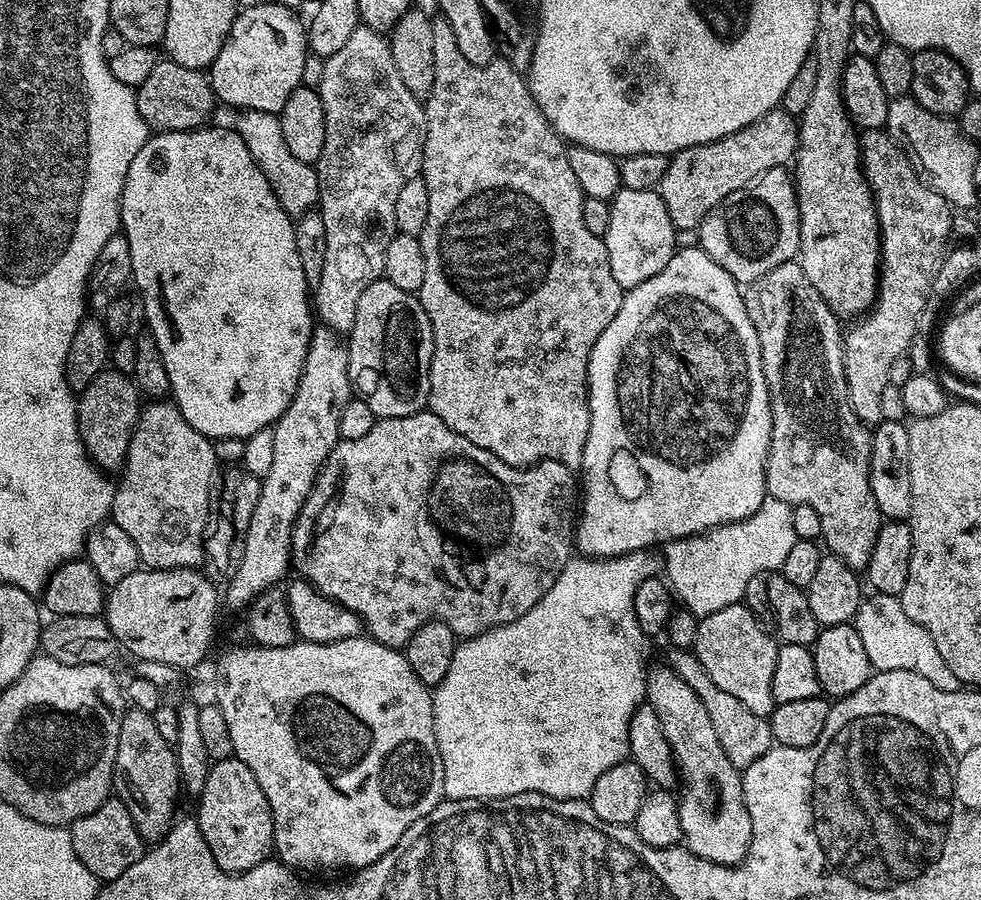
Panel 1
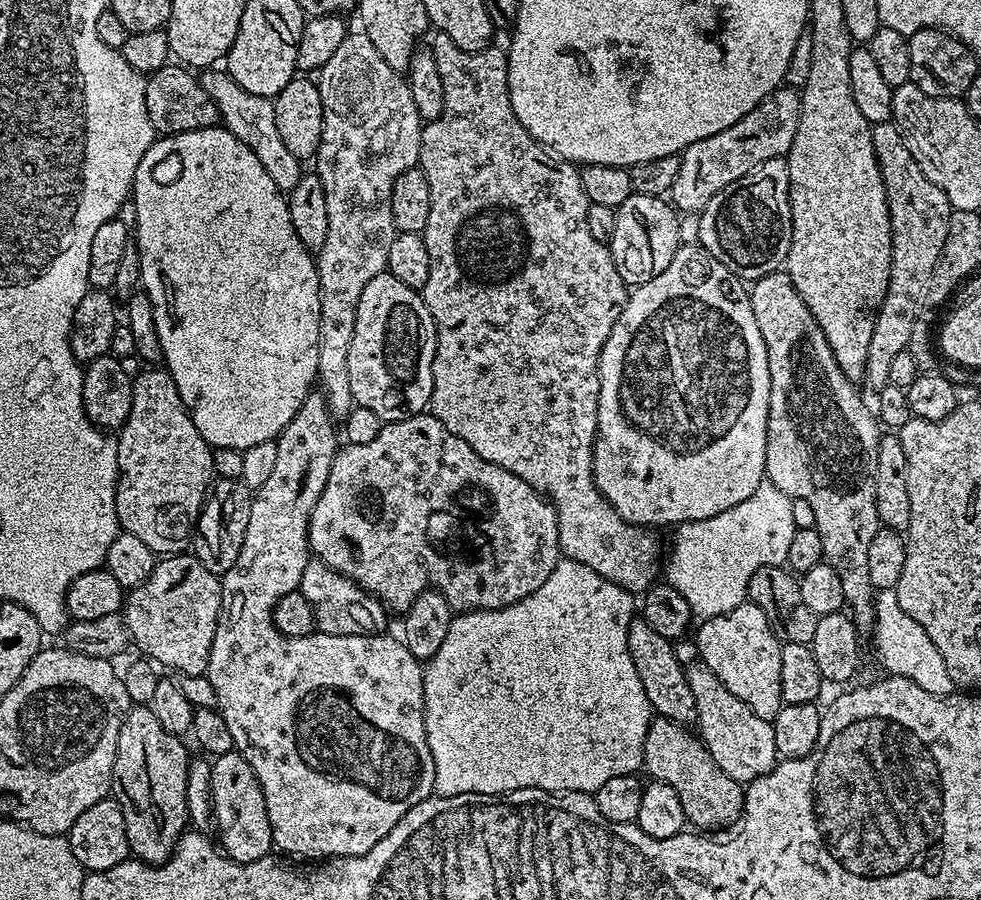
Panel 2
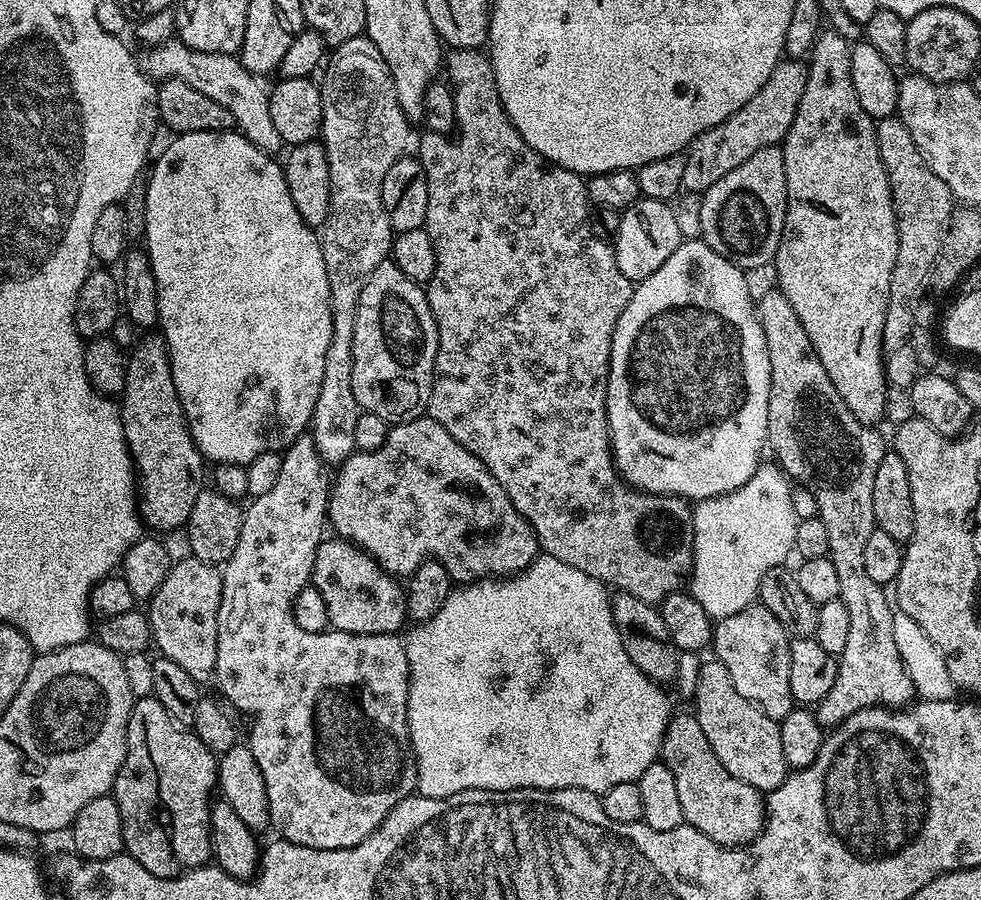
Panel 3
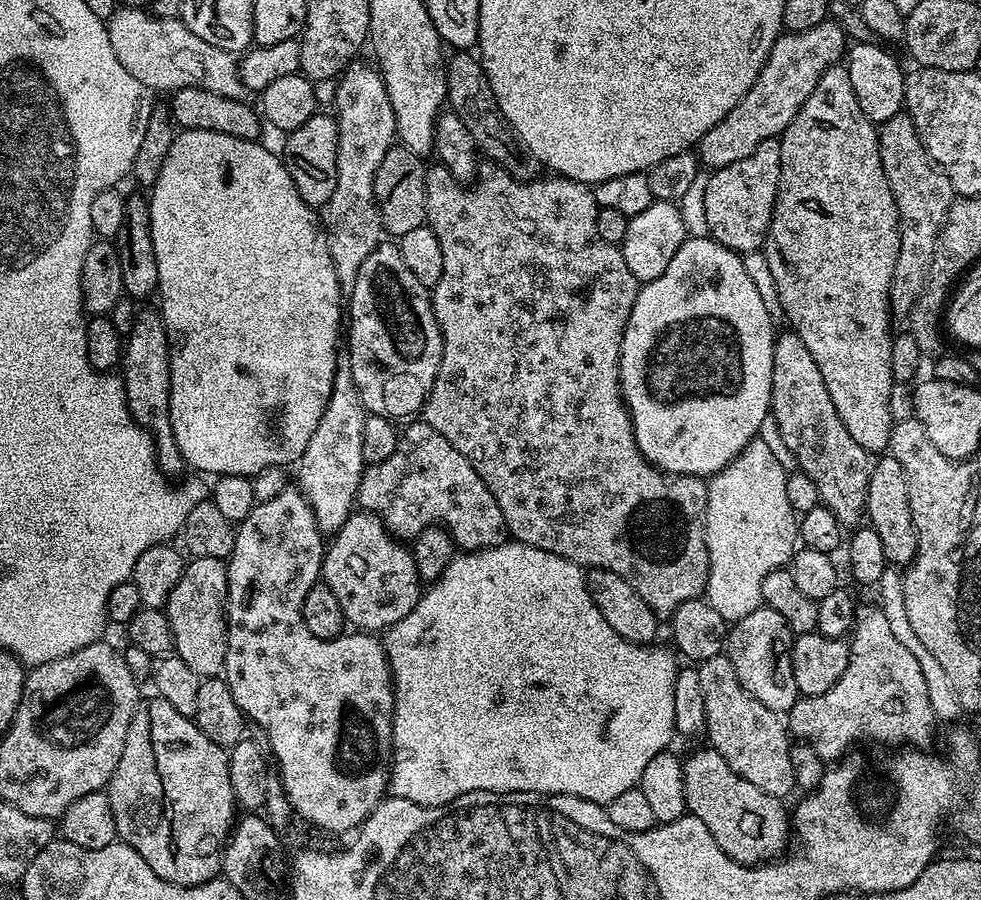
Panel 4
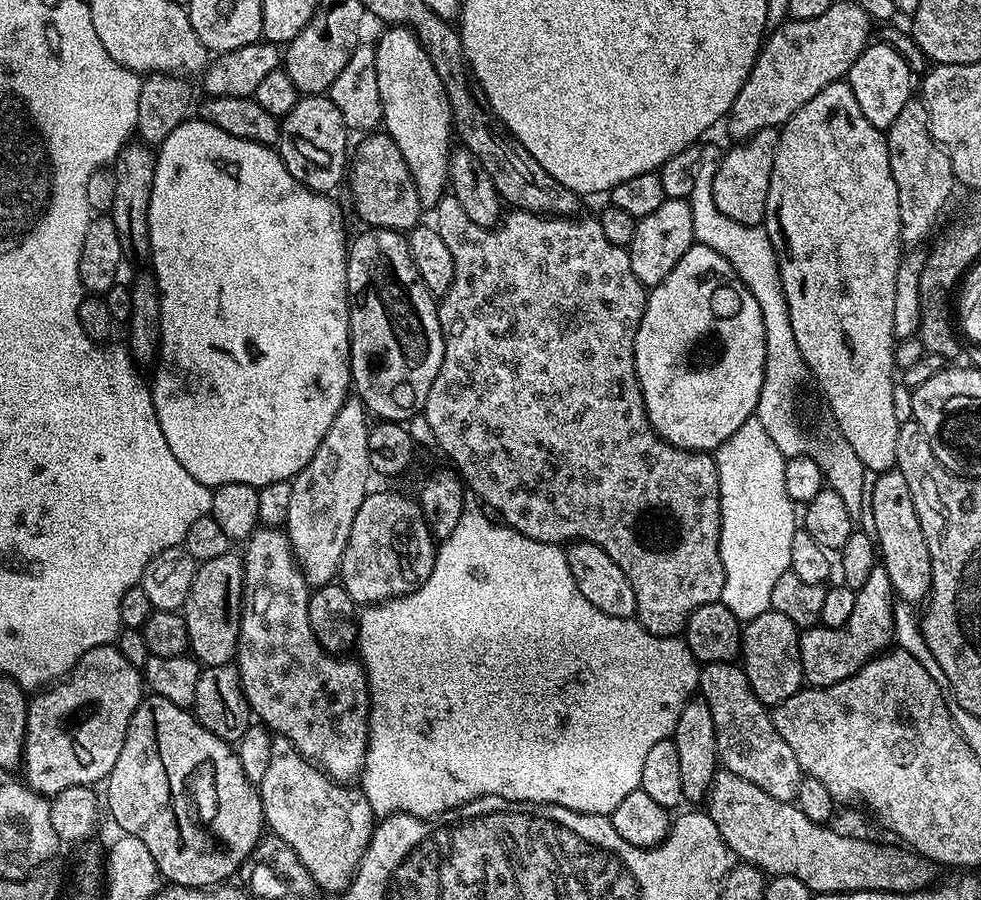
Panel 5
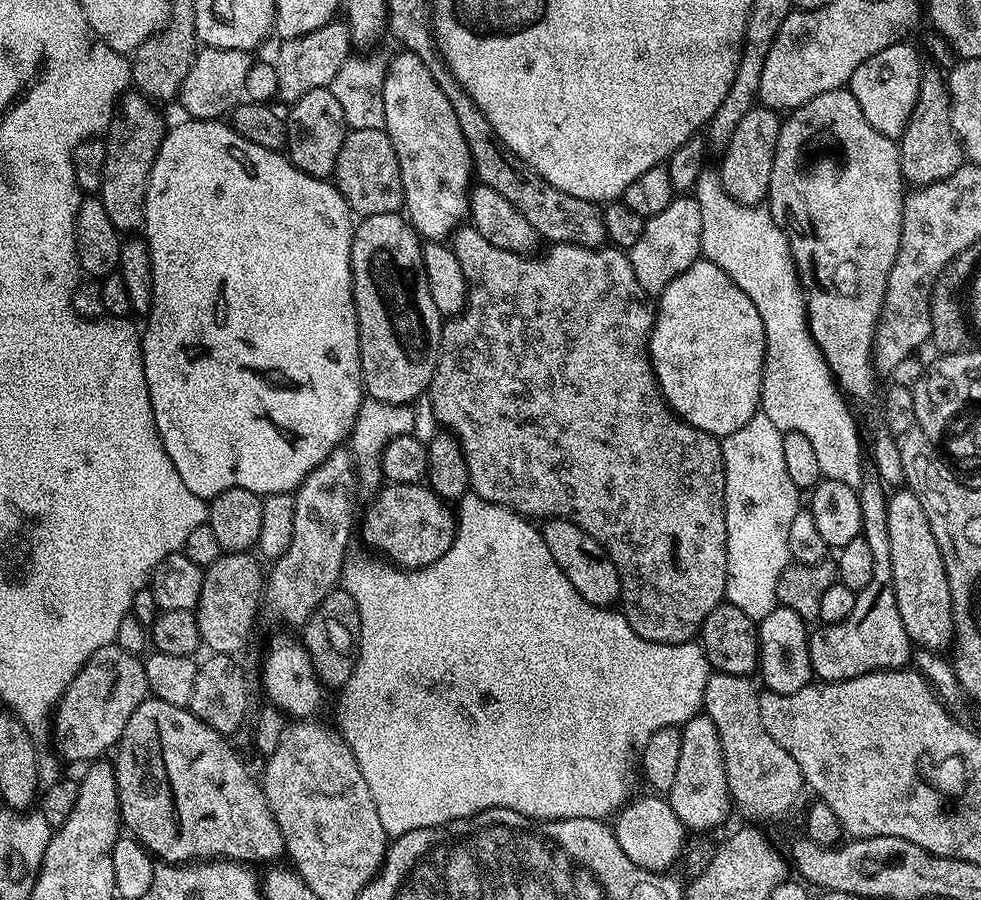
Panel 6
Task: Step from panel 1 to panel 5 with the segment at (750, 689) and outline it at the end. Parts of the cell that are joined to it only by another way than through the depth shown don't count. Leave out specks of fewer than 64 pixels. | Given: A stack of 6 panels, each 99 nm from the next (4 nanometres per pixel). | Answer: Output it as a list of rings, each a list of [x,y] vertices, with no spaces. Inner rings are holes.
[[[771,610],[758,614],[758,618],[743,625],[740,642],[742,667],[754,694],[765,706],[781,704],[799,692],[805,683],[800,657],[800,633],[801,629],[790,622],[786,614]]]

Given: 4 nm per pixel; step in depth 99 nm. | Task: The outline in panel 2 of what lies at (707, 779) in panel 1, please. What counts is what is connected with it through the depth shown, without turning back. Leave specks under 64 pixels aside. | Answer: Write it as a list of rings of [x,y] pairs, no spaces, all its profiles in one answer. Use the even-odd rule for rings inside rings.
[[[633,618],[628,621],[628,649],[653,713],[670,718],[676,724],[691,725],[696,718],[696,699],[694,690],[690,690],[685,665],[680,664],[678,654],[674,654],[673,641],[662,638],[644,619]]]

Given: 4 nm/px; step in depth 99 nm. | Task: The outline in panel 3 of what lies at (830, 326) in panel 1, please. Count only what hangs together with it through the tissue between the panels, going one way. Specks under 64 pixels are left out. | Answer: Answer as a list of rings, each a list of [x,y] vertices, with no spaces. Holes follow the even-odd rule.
[[[779,290],[771,291],[761,300],[759,297],[756,304],[756,316],[760,319],[762,334],[766,338],[766,350],[770,354],[766,444],[770,452],[776,455],[773,456],[775,463],[788,475],[789,481],[801,488],[810,489],[814,498],[818,498],[818,516],[822,522],[826,522],[826,534],[830,537],[827,557],[830,562],[834,562],[834,570],[838,570],[840,600],[846,602],[846,611],[850,617],[850,635],[846,637],[846,650],[842,650],[838,658],[834,686],[830,686],[830,694],[826,694],[826,698],[822,698],[814,708],[816,720],[825,729],[831,730],[858,710],[881,706],[903,708],[916,696],[910,674],[906,674],[902,666],[898,646],[894,646],[893,605],[886,602],[882,585],[874,582],[870,574],[866,574],[866,541],[877,528],[874,518],[874,477],[878,471],[878,462],[882,462],[886,451],[886,440],[876,433],[877,429],[873,425],[858,422],[858,418],[850,414],[846,402],[838,398],[838,390],[834,390],[830,374],[826,374],[822,362],[818,362],[814,346],[810,346],[810,338],[806,338],[806,330],[802,330],[798,314],[794,314],[794,306],[786,302]]]

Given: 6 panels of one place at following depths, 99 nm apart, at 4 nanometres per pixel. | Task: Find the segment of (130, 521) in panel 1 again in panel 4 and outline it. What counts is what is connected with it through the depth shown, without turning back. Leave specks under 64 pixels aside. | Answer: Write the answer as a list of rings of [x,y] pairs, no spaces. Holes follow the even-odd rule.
[[[141,307],[134,318],[134,326],[126,334],[126,343],[122,348],[122,379],[126,390],[128,412],[137,424],[141,424],[156,441],[156,460],[160,463],[165,477],[173,478],[186,465],[178,450],[178,442],[172,437],[170,426],[170,350],[164,317],[155,307]]]

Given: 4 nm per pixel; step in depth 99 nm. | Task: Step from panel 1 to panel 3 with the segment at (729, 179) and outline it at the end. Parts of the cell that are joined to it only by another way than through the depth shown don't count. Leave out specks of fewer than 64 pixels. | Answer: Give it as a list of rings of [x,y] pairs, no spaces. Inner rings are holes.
[[[800,58],[781,59],[778,66],[774,66],[774,74],[766,78],[766,86],[742,106],[726,122],[706,130],[694,142],[689,144],[684,157],[686,158],[686,171],[682,174],[684,183],[683,191],[688,194],[702,194],[718,178],[730,174],[750,154],[762,150],[771,144],[779,145],[790,126],[794,122],[794,114],[802,102],[802,90],[806,90],[806,78],[808,77],[808,64]]]

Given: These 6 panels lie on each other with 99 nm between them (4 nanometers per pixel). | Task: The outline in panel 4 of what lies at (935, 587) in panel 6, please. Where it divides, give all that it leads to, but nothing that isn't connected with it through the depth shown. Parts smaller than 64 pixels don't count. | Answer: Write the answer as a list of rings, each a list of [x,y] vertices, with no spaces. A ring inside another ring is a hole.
[[[884,454],[873,463],[872,473],[868,479],[864,511],[867,523],[882,542],[882,550],[886,550],[889,565],[911,564],[918,550],[918,534],[914,526],[914,518],[910,514],[910,490],[906,486],[906,470],[902,470],[898,458]]]

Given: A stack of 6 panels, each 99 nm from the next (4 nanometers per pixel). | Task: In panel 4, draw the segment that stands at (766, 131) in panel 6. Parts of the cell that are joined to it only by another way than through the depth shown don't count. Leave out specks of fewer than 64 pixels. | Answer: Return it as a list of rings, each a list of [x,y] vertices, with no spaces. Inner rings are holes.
[[[779,139],[761,142],[746,158],[715,169],[708,176],[704,191],[704,227],[707,235],[732,252],[747,254],[761,251],[768,239],[778,182],[782,174]]]

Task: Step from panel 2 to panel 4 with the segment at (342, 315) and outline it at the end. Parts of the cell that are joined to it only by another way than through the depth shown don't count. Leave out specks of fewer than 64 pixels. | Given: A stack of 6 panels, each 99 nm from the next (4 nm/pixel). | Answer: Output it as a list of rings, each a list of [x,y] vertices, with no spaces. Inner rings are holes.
[[[353,62],[340,73],[334,99],[334,119],[338,134],[336,185],[322,212],[322,227],[328,238],[341,289],[350,290],[367,255],[382,243],[380,211],[374,194],[374,174],[382,158],[393,148],[396,135],[394,108],[386,94],[384,79],[371,63]],[[347,354],[337,355],[334,386],[330,390],[326,410],[322,410],[322,419],[318,421],[306,450],[300,455],[300,469],[294,472],[295,479],[296,476],[300,479],[298,487],[308,499],[321,533],[335,534],[354,511],[358,486],[366,467],[362,458],[362,422],[365,415],[358,386],[354,386],[350,358]]]

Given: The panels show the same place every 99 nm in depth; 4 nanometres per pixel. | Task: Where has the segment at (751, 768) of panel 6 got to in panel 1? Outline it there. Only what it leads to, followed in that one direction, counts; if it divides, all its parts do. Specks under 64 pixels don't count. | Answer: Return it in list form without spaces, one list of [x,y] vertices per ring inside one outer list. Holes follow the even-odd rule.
[[[672,648],[666,657],[668,667],[673,668],[678,678],[702,698],[702,706],[706,706],[706,714],[710,714],[710,722],[714,725],[714,731],[718,734],[718,742],[722,742],[722,750],[726,750],[726,758],[734,762],[738,769],[749,768],[762,754],[766,754],[774,746],[772,731],[767,719],[758,714],[753,714],[751,710],[746,710],[738,698],[731,694],[726,694],[726,690],[721,690],[719,686],[714,686],[714,681],[710,679],[710,674],[702,670],[702,662],[698,662],[695,651],[683,648]]]

